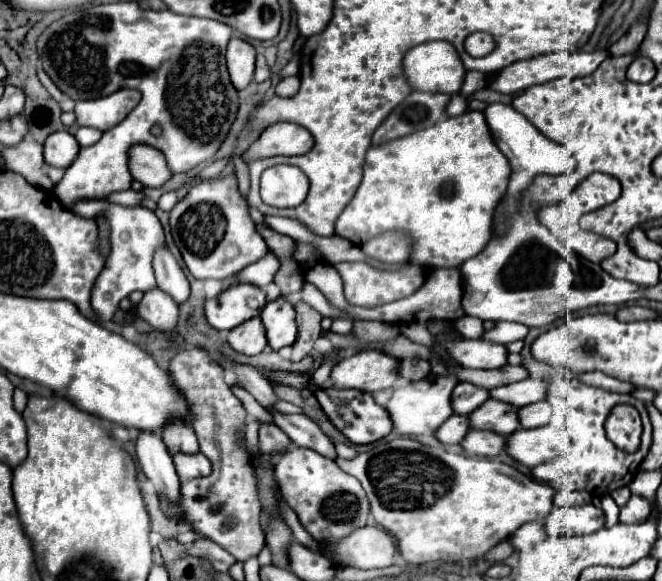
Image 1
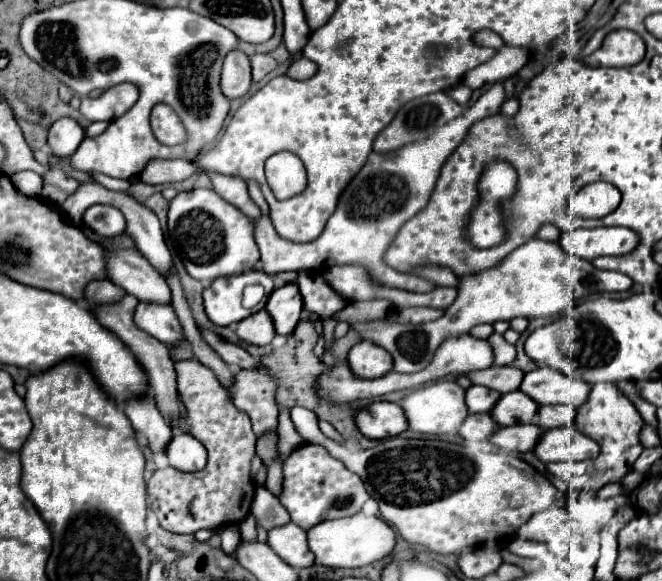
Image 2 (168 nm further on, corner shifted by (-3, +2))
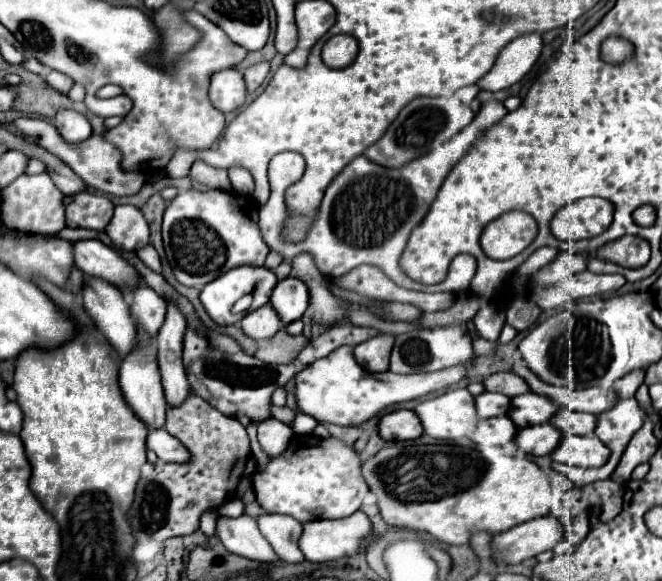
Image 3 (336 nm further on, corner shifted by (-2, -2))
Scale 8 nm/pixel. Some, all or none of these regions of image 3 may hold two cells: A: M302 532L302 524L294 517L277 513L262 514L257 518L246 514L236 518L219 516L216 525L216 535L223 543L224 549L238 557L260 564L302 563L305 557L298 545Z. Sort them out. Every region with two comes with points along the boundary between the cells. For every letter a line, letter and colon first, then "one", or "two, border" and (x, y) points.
A: two, border (256, 518), (259, 532), (282, 561)

